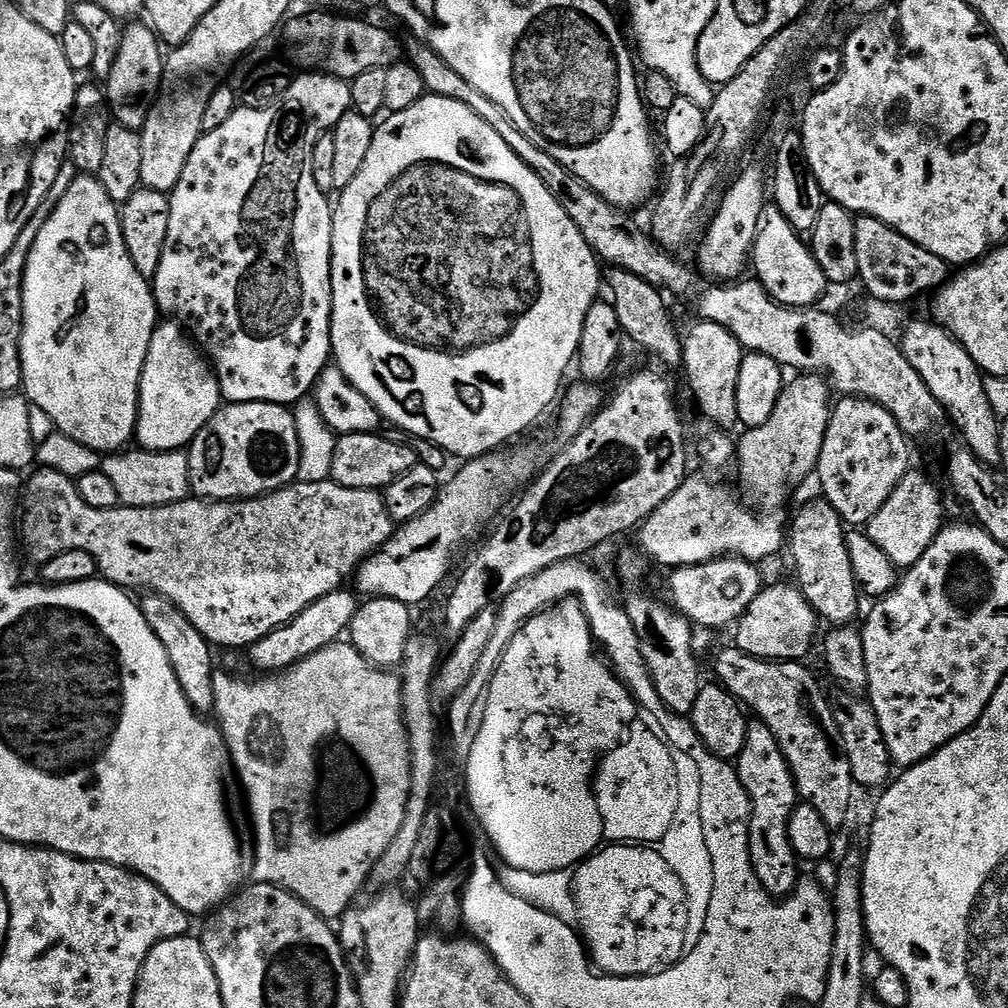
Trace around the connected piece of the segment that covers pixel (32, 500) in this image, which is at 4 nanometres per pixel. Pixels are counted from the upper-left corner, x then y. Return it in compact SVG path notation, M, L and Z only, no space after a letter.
M40 468L33 471L32 474L33 476L29 480L27 477L22 488L22 515L18 520L18 528L22 533L23 551L24 548L28 551L29 558L36 563L36 566L43 566L46 562L50 562L50 558L58 558L58 554L62 554L66 550L86 550L86 554L90 554L96 559L99 575L109 584L117 585L125 590L140 588L139 590L144 592L156 592L160 596L170 598L170 602L174 602L174 606L178 606L178 610L182 610L182 614L186 614L186 618L190 618L190 622L194 622L198 634L202 634L208 639L208 643L217 649L251 649L253 644L257 644L266 634L270 634L270 630L288 624L298 614L302 614L302 610L306 610L306 606L318 602L318 598L331 592L341 591L347 585L344 583L347 580L349 583L353 579L354 573L361 563L375 556L380 547L392 537L394 531L394 521L388 512L388 503L385 502L379 491L371 488L366 490L344 488L340 484L335 484L330 478L313 484L297 482L286 488L279 488L277 492L270 492L266 496L258 496L250 500L189 498L157 508L121 506L110 510L94 510L94 506L86 506L86 502L82 502L82 494L78 494L76 481L70 479L66 474L58 474L58 470L49 468Z

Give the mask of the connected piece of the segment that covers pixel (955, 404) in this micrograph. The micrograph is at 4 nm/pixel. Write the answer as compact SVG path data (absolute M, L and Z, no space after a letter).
M931 319L912 320L904 328L904 337L898 340L900 349L904 351L906 362L918 370L922 382L938 398L944 407L947 419L952 420L954 427L960 431L963 447L969 448L983 464L996 470L1005 463L1002 458L1000 445L1000 430L1002 421L994 414L990 402L986 399L986 386L984 385L985 373L966 354L966 350L948 332L947 328L937 326Z

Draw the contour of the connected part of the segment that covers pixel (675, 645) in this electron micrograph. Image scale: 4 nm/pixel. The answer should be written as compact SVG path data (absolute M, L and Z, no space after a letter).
M632 600L626 604L626 611L638 634L642 658L648 667L654 690L658 690L658 696L672 712L688 718L694 710L694 702L698 702L702 687L700 664L696 661L696 648L692 645L694 625L671 603L661 600Z

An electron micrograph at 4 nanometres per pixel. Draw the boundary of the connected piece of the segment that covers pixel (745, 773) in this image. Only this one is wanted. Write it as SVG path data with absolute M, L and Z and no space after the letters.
M759 722L749 723L746 742L734 767L752 800L752 814L748 821L748 853L754 874L772 897L793 895L802 876L796 851L790 846L788 837L790 814L798 803L796 783L786 758L768 727Z

